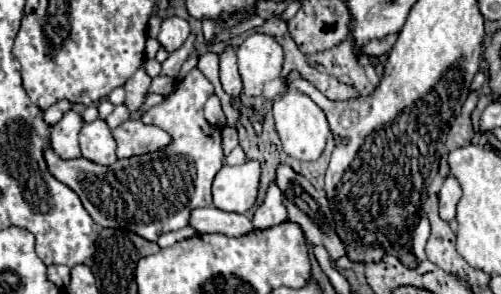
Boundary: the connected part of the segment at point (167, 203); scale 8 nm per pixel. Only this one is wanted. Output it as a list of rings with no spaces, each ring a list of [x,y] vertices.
[[[193,68],[183,80],[179,80],[175,92],[165,96],[161,104],[143,112],[141,116],[143,124],[155,124],[163,128],[167,134],[171,134],[171,144],[167,144],[163,150],[157,150],[155,154],[131,156],[125,160],[117,160],[113,166],[99,166],[85,158],[63,160],[55,154],[51,146],[45,146],[43,158],[47,162],[47,168],[59,182],[67,184],[81,198],[83,206],[87,208],[87,212],[97,224],[101,224],[103,228],[127,228],[155,242],[163,232],[185,228],[189,224],[189,212],[193,208],[211,206],[211,182],[219,172],[219,168],[223,166],[221,128],[211,126],[203,116],[203,106],[211,94],[213,94],[213,84],[197,68]]]

